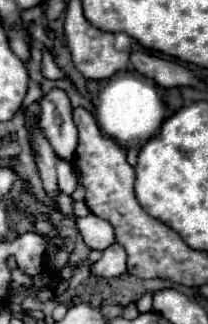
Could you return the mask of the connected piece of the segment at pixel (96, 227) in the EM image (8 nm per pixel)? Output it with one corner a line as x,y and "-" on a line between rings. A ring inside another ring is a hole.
95,214
79,218
77,228
89,250
105,250
107,246
111,246
115,242
113,226

